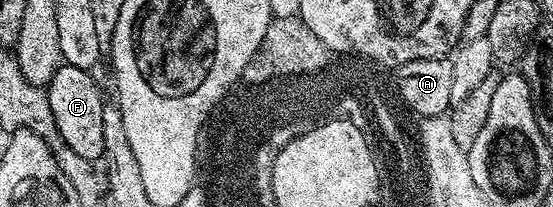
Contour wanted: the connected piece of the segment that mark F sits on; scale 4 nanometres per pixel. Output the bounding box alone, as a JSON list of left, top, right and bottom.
[46,63,106,162]

